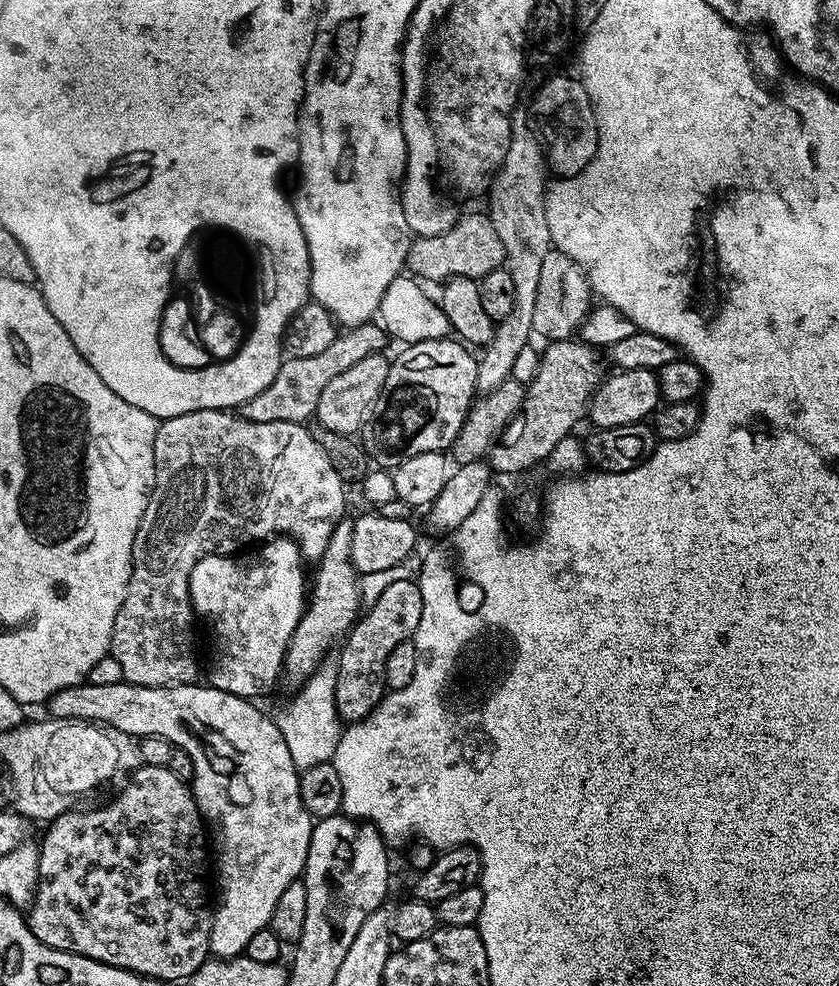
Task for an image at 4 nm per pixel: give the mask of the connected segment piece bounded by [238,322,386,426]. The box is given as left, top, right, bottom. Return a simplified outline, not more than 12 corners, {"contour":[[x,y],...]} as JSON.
{"contour":[[379,323],[341,331],[322,354],[285,359],[241,404],[250,422],[313,419],[342,370],[385,351]]}

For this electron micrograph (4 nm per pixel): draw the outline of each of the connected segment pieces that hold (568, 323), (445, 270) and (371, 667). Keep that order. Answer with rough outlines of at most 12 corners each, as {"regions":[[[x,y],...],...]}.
{"regions":[[[546,254],[533,333],[577,335],[594,293],[574,258]],[[484,210],[416,236],[407,271],[421,281],[478,282],[505,267]],[[386,586],[343,637],[334,702],[365,720],[386,695],[386,658],[415,637],[422,590]]]}

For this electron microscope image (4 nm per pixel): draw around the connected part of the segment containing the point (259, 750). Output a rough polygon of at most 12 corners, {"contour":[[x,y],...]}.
{"contour":[[81,682],[52,716],[160,736],[193,763],[241,955],[314,827],[282,730],[200,682]]}

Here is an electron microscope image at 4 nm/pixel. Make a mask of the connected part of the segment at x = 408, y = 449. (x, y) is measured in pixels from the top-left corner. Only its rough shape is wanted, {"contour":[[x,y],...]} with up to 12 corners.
{"contour":[[459,339],[399,350],[358,433],[384,470],[451,449],[478,392]]}

